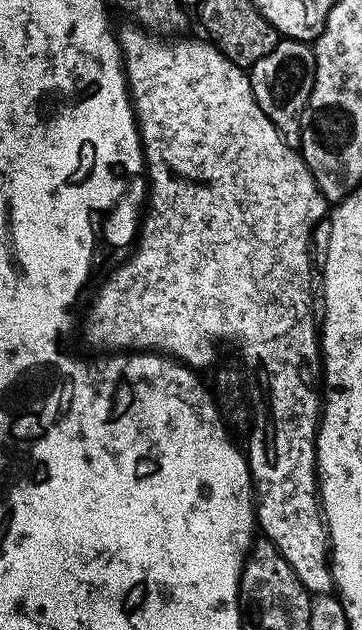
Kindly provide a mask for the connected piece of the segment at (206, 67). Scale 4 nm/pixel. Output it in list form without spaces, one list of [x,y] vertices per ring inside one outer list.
[[[130,24],[122,31],[118,31],[117,37],[119,39],[119,48],[123,52],[123,64],[127,71],[127,85],[131,91],[131,100],[135,107],[135,121],[139,124],[139,133],[143,143],[143,156],[145,159],[145,174],[149,179],[149,193],[145,198],[145,213],[141,218],[141,229],[137,234],[137,245],[130,251],[129,257],[122,264],[110,271],[107,283],[99,290],[99,295],[95,298],[95,303],[91,306],[91,311],[87,314],[87,338],[95,346],[104,346],[104,351],[107,352],[147,352],[155,351],[161,354],[166,354],[180,362],[184,366],[192,368],[200,368],[199,366],[207,366],[215,358],[215,342],[219,342],[223,338],[223,334],[232,334],[235,337],[235,342],[239,345],[239,350],[243,353],[244,367],[251,366],[250,373],[253,375],[253,382],[259,385],[259,390],[263,393],[263,403],[260,404],[259,410],[257,406],[257,425],[254,427],[253,433],[250,435],[251,450],[249,449],[249,465],[251,468],[251,481],[255,488],[255,497],[257,499],[257,526],[260,531],[264,530],[266,541],[272,542],[274,546],[281,552],[281,556],[293,568],[293,572],[301,580],[301,584],[312,595],[328,593],[328,578],[329,578],[329,554],[325,546],[325,519],[321,513],[321,499],[319,497],[320,479],[317,477],[317,467],[315,465],[315,436],[319,433],[319,424],[321,421],[321,394],[314,390],[314,386],[321,382],[321,330],[317,325],[317,310],[311,307],[311,226],[315,226],[319,221],[326,219],[329,214],[329,203],[323,197],[323,193],[317,188],[315,183],[315,175],[312,174],[308,168],[307,163],[303,161],[303,155],[298,149],[295,150],[290,146],[290,141],[285,140],[284,135],[279,133],[273,123],[265,116],[265,112],[261,112],[261,108],[257,104],[257,100],[253,96],[253,88],[251,87],[251,80],[248,71],[244,67],[233,64],[228,58],[219,51],[219,47],[210,40],[199,38],[179,38],[176,42],[166,42],[166,37],[156,36],[154,33],[148,32],[146,29],[140,28],[138,25]]]

